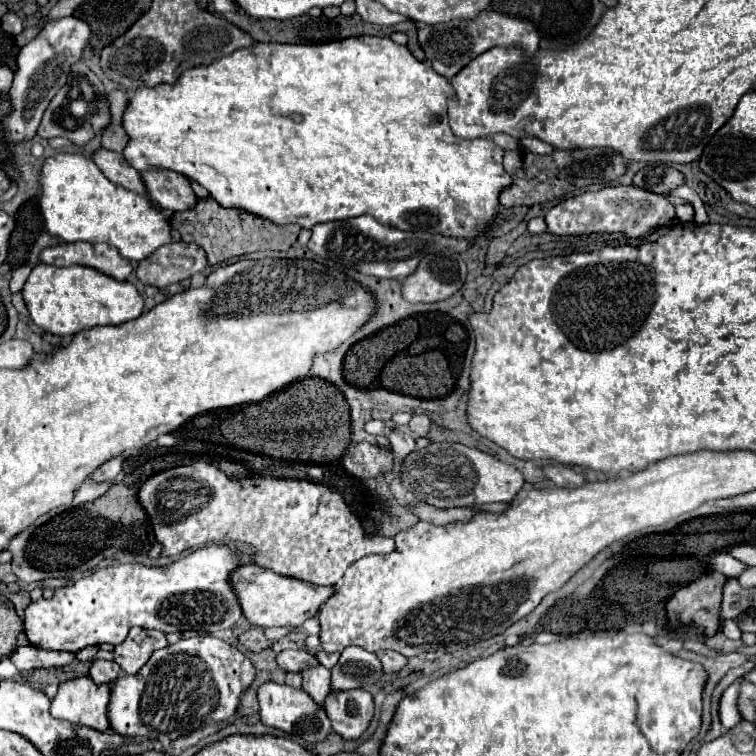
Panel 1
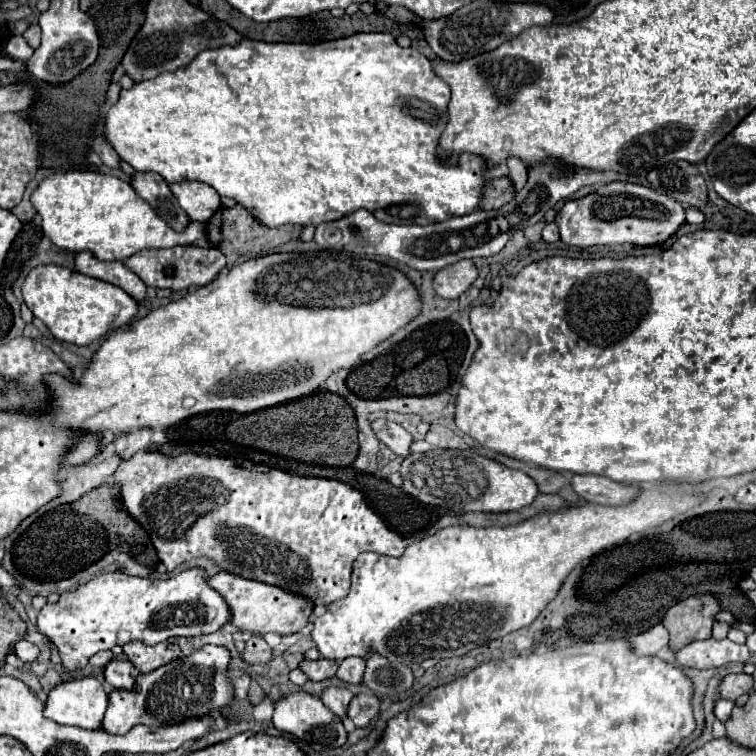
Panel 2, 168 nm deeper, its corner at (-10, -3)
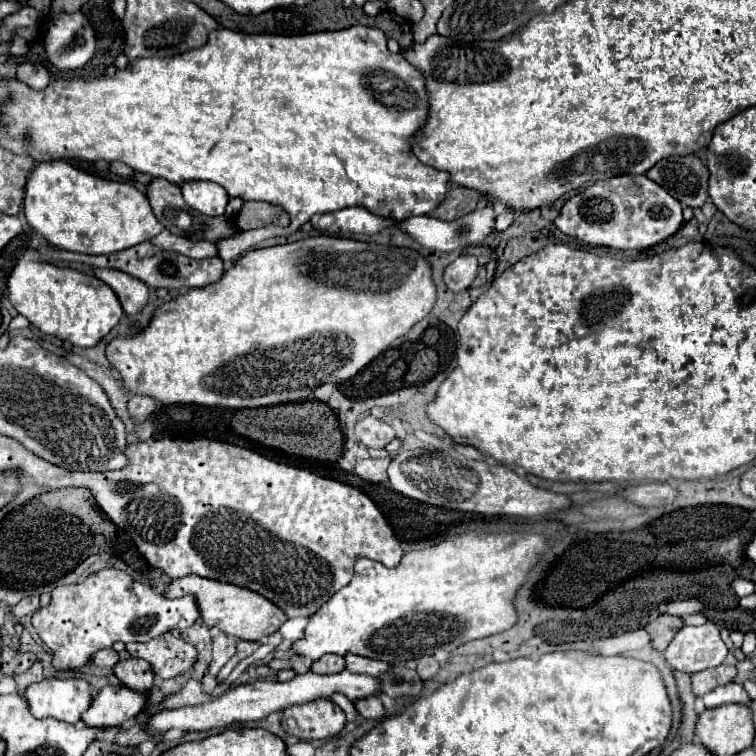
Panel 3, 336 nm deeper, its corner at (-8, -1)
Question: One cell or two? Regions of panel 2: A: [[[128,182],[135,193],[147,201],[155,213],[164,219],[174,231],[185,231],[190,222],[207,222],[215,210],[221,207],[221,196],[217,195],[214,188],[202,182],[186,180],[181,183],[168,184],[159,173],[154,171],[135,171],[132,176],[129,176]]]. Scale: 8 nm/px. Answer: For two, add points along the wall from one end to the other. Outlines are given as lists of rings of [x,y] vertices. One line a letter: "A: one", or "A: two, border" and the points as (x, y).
A: two, border (169, 184), (169, 191), (190, 221)

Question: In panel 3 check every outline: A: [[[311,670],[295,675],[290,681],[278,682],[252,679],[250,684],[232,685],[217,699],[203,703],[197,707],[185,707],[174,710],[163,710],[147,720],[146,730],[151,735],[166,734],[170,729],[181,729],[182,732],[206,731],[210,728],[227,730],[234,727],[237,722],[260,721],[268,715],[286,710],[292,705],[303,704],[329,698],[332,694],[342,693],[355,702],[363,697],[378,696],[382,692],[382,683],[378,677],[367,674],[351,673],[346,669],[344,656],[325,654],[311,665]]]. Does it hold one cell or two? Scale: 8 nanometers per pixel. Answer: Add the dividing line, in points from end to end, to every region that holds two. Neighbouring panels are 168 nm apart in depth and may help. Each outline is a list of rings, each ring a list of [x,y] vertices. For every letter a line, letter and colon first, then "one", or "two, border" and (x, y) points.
A: two, border (345, 669), (333, 673), (319, 673), (310, 670)

